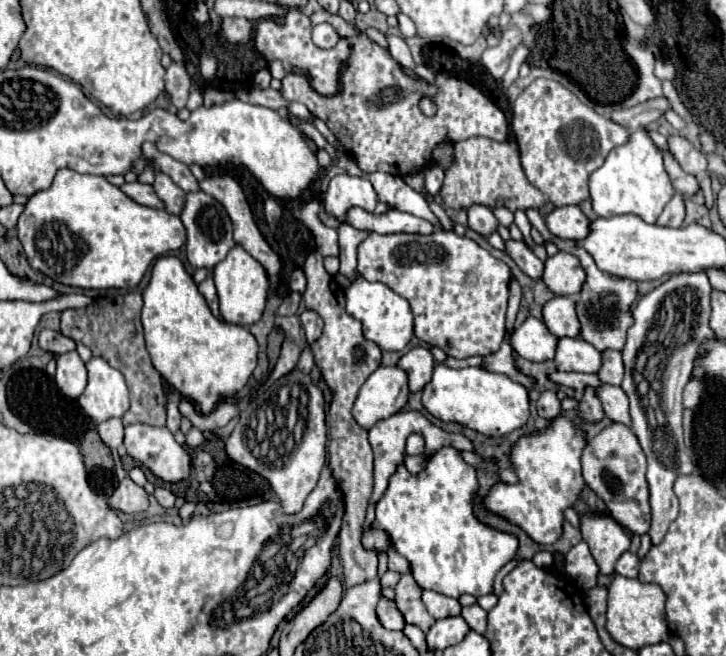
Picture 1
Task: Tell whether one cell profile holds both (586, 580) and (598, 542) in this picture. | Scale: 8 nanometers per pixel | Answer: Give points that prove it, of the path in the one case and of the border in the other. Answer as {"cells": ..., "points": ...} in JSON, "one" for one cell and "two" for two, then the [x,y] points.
{"cells":"two","points":[[583,540],[587,542],[587,545],[589,545],[589,549],[591,550],[592,556],[595,558],[596,564],[599,565],[600,572]]}

